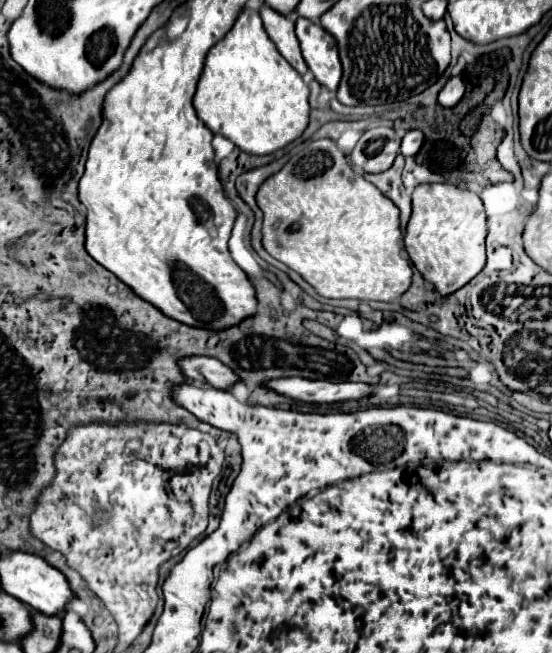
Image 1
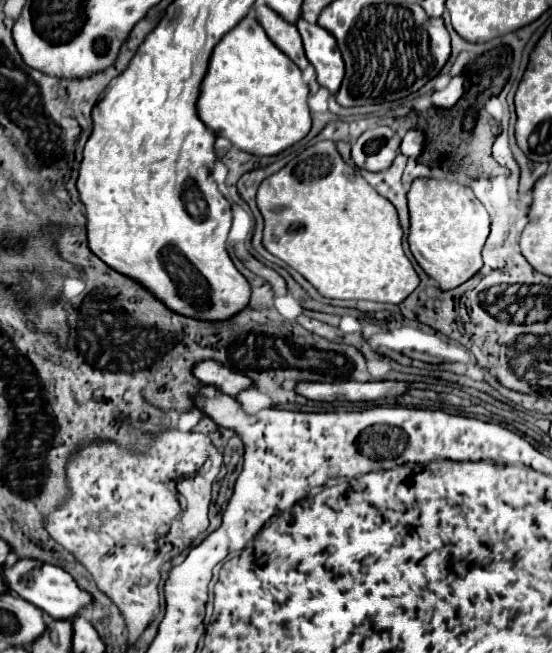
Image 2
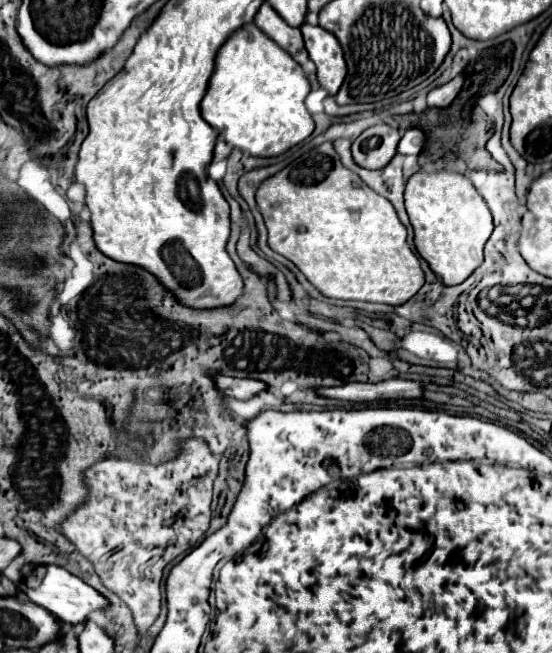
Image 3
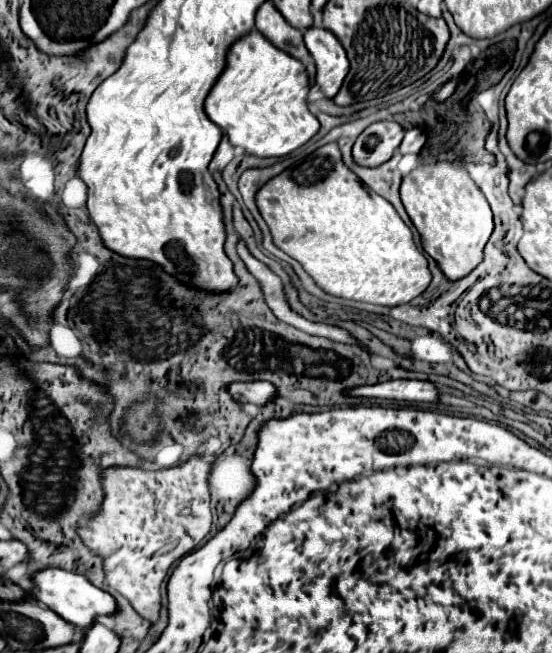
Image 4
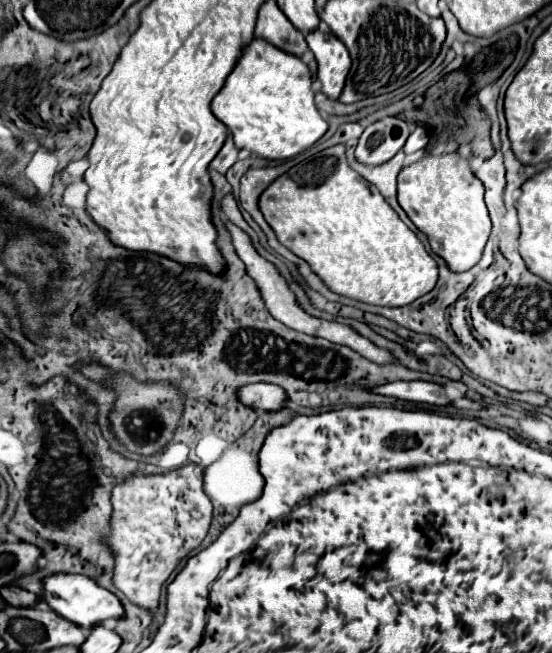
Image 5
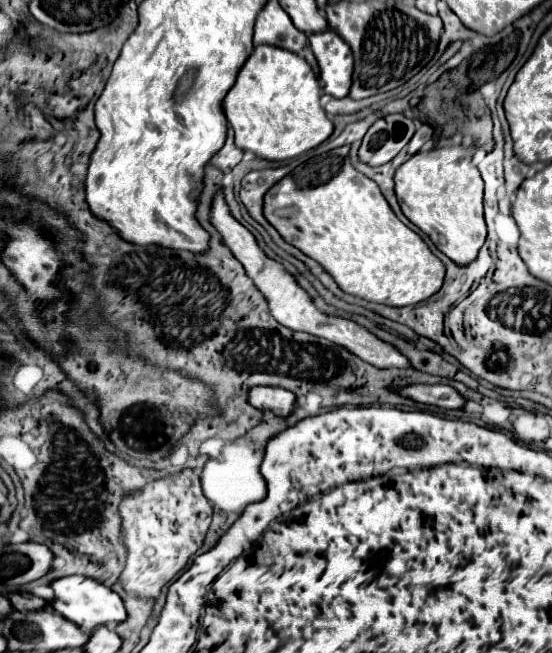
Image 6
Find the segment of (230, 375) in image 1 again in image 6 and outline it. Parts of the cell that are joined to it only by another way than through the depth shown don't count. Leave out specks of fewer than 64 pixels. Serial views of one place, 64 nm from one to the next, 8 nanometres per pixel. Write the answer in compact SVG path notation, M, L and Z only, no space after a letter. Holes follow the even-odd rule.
M260 386L250 390L250 404L258 410L270 410L276 416L288 416L296 408L296 396L284 388Z

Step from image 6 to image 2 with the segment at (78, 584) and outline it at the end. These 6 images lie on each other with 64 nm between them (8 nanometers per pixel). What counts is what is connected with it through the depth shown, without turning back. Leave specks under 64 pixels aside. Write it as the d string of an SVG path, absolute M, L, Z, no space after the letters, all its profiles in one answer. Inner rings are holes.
M18 560L18 564L14 568L4 568L4 578L8 580L10 590L14 590L24 600L40 606L46 614L50 614L56 620L74 620L80 614L80 610L84 610L86 606L90 606L94 602L94 596L90 592L82 590L76 584L76 580L60 566L40 564L36 560ZM34 568L38 568L38 570L34 570ZM26 574L34 574L34 576L28 582L22 582L22 578Z

